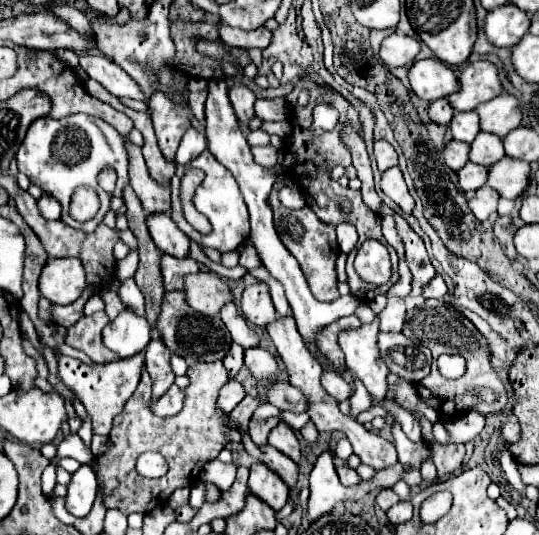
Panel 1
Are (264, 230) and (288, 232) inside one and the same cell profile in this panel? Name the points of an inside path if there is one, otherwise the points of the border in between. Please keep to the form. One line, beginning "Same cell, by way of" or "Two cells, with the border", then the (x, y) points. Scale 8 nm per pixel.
Two cells, with the border (276, 183), (270, 193), (269, 202), (277, 234), (287, 247), (287, 250), (297, 259), (305, 280), (311, 289), (311, 294), (319, 302), (328, 302)

